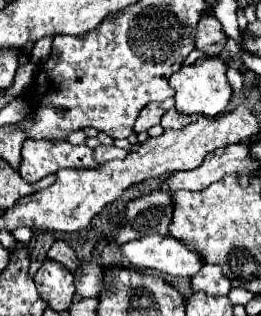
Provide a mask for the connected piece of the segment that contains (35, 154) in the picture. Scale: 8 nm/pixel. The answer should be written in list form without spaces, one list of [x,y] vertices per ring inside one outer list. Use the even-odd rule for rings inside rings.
[[[26,139],[22,145],[22,163],[18,173],[36,183],[42,177],[56,173],[66,167],[96,167],[98,163],[92,159],[92,149],[88,145],[72,145],[68,141],[34,141]]]

